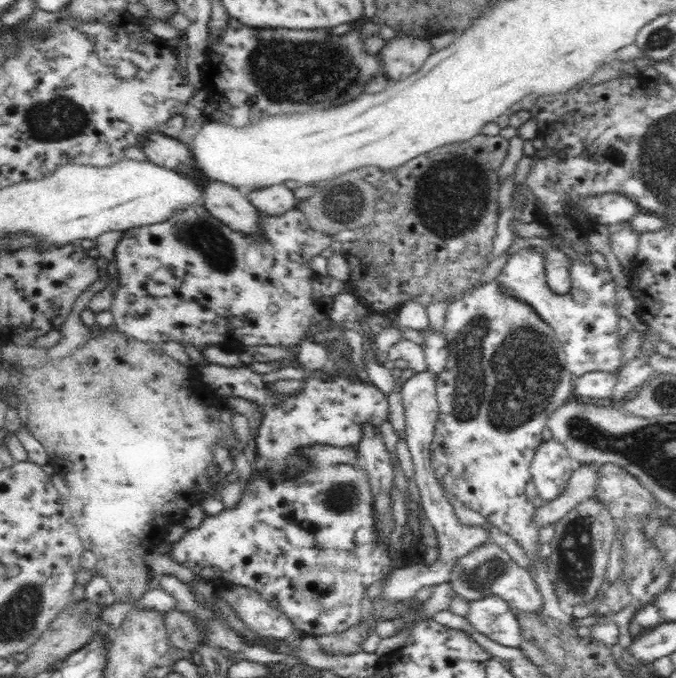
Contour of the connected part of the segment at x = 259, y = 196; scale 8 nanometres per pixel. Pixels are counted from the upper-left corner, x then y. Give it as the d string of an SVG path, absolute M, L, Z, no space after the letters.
M275 185L263 190L252 191L246 196L259 212L270 216L280 216L295 208L297 202L294 192L284 185Z

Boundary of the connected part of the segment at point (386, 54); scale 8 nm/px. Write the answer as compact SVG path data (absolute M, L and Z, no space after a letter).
M400 35L388 40L380 51L386 78L400 81L418 72L433 51L426 38Z

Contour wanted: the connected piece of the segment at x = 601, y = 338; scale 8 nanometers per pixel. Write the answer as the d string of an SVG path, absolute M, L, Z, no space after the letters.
M522 247L508 256L505 267L496 277L500 289L504 293L512 295L524 301L538 313L544 322L552 326L564 349L567 370L574 376L582 376L587 372L604 371L618 372L622 366L622 341L619 338L618 320L620 320L619 306L615 291L615 282L612 275L606 269L596 268L592 262L582 262L578 259L572 260L569 266L571 288L568 294L556 294L546 280L546 267L544 267L544 256L542 252L536 251L536 247Z

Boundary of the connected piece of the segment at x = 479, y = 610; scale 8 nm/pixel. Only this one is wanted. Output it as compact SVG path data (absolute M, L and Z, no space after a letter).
M488 596L472 601L467 619L474 630L504 646L518 647L521 642L521 626L514 610L499 597Z

